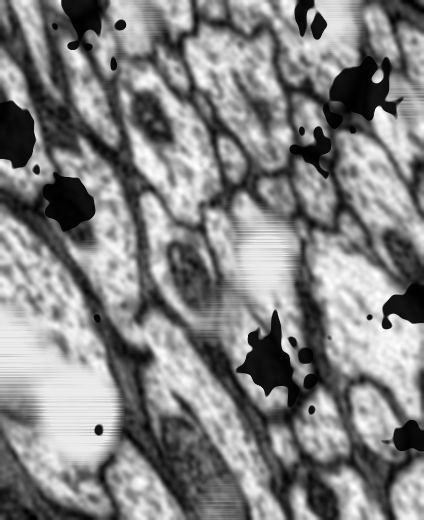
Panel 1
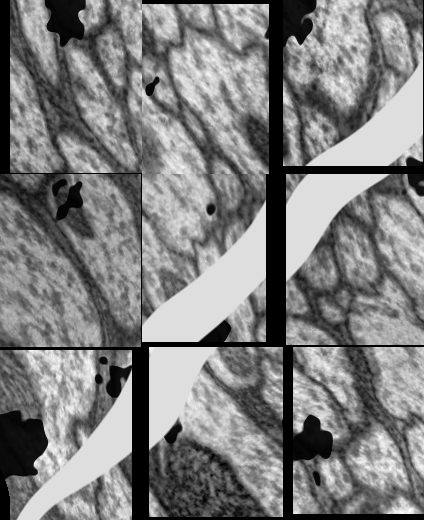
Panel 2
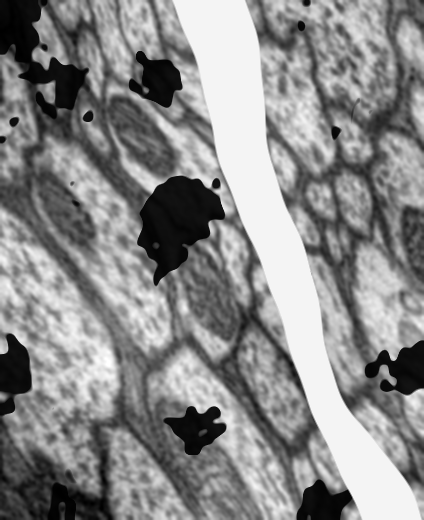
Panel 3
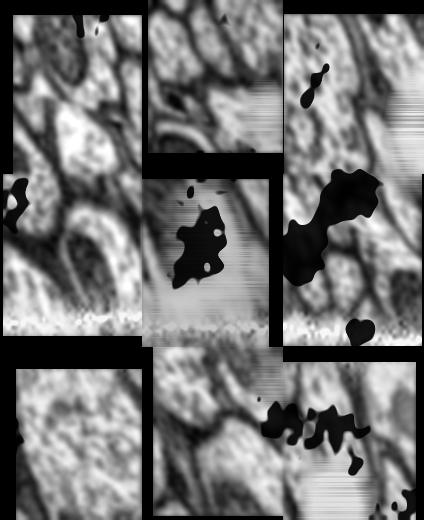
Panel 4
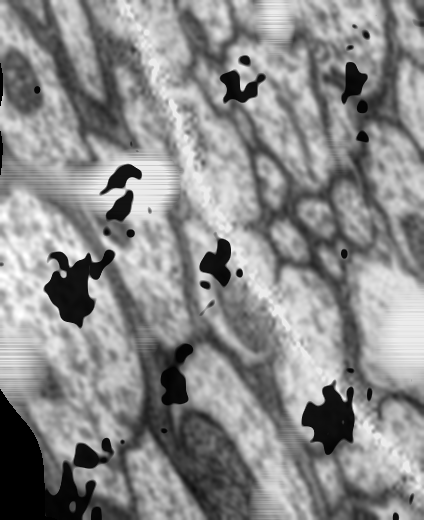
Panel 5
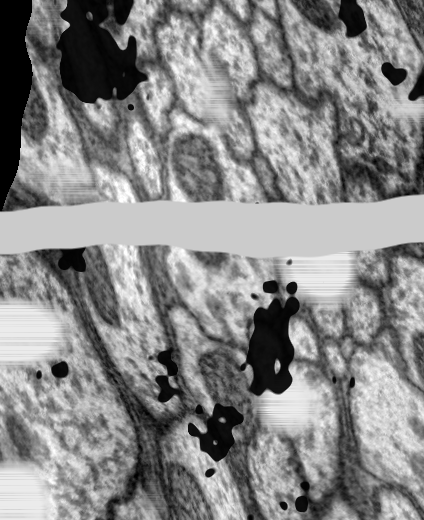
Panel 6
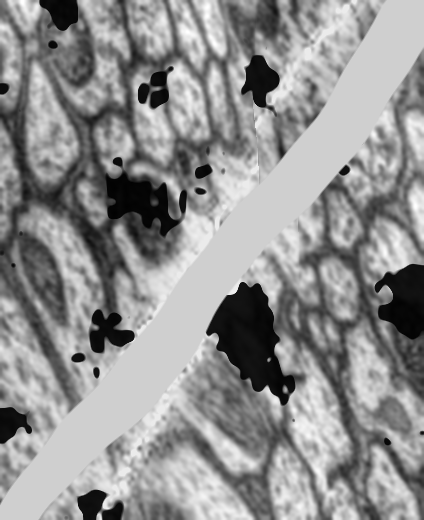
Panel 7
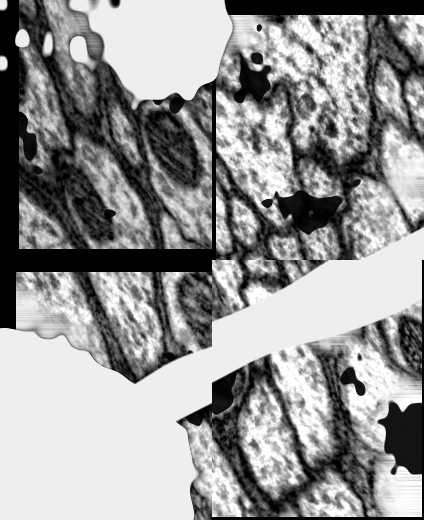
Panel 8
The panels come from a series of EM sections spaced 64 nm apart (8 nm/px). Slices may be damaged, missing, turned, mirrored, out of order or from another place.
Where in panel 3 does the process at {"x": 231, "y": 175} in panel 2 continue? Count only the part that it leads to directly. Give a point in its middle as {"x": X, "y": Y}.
{"x": 285, "y": 168}

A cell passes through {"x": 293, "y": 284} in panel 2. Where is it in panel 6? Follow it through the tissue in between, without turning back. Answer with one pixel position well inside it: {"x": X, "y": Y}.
{"x": 302, "y": 343}

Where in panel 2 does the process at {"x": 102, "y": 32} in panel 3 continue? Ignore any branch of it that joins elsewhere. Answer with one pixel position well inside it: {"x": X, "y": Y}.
{"x": 125, "y": 0}

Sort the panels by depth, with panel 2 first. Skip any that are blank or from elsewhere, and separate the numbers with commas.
2, 1, 5, 6, 8, 3, 7, 4

